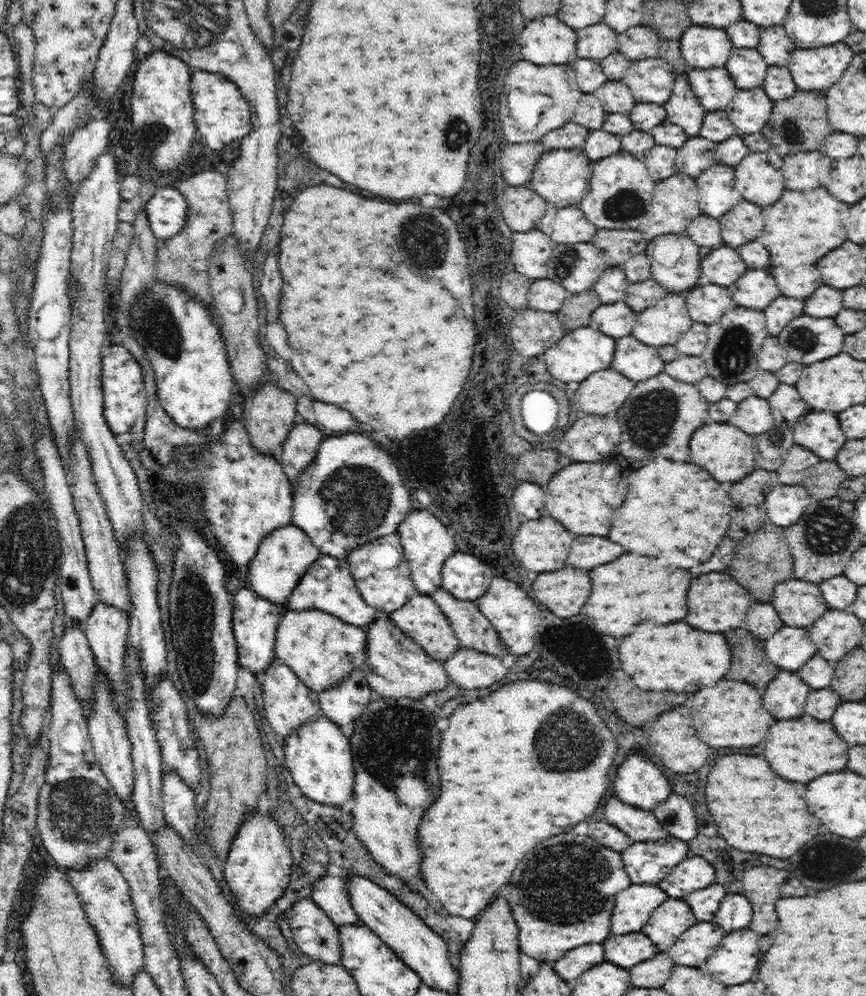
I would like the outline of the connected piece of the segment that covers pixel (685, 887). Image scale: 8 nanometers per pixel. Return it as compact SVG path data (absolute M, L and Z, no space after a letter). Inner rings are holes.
M688 856L674 867L657 885L672 898L686 898L688 894L714 882L714 866L700 858Z

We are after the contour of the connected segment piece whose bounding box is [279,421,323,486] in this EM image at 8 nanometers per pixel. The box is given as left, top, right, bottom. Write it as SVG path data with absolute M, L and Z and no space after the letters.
M307 421L294 424L283 442L283 453L279 460L285 475L294 486L298 476L312 464L316 452L322 442L322 431Z

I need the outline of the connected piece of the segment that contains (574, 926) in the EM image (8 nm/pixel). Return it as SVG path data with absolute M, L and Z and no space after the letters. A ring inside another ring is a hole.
M574 832L552 836L540 842L524 860L510 880L510 908L519 928L519 947L525 954L554 966L567 952L576 946L590 942L604 942L610 932L610 916L620 891L631 885L622 860L622 853L594 842L588 836Z

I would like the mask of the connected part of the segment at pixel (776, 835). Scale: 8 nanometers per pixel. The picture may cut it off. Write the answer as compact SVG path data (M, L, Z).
M722 756L712 766L706 784L708 808L716 820L718 832L728 844L742 852L762 852L774 858L796 854L818 832L820 820L810 814L804 794L804 784L786 782L776 776L764 756Z

